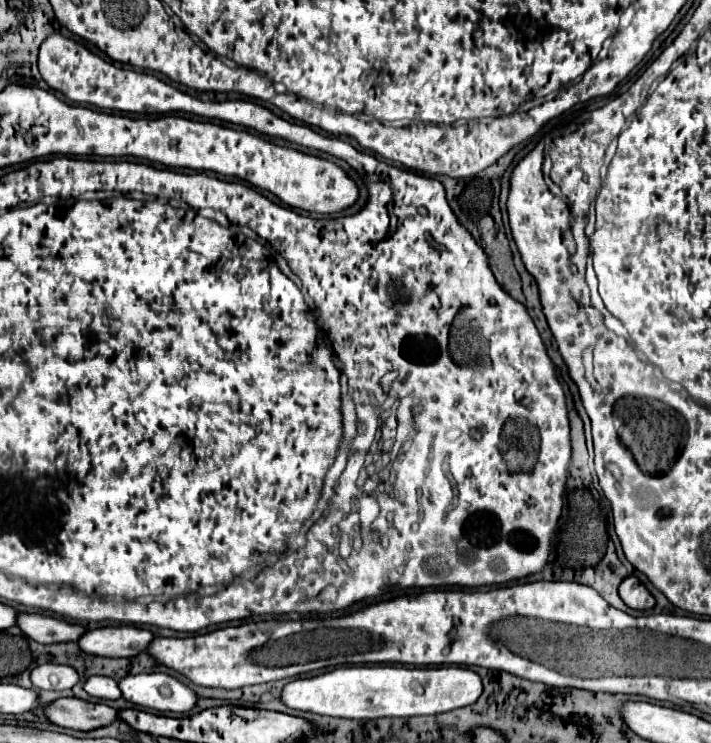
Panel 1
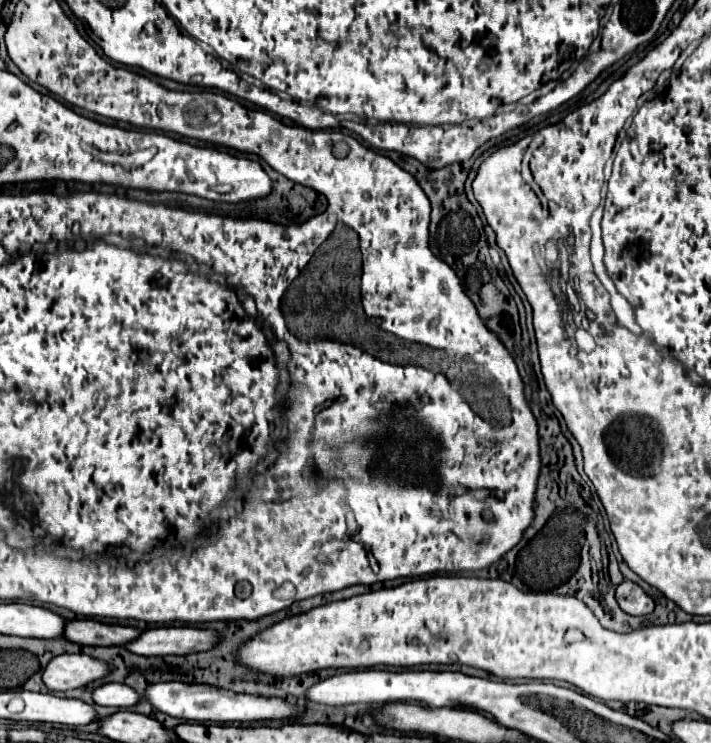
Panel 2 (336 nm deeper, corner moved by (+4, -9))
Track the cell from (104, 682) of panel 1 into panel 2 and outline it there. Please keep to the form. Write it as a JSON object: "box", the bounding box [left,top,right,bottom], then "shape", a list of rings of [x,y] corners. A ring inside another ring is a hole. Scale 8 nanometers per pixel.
{"box":[92,684,138,708],"shape":[[[104,684],[92,694],[94,704],[114,706],[114,708],[130,708],[138,702],[138,694],[126,684]]]}

